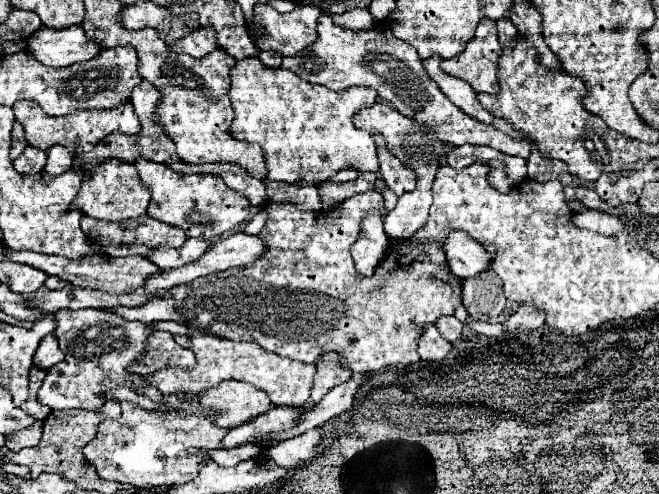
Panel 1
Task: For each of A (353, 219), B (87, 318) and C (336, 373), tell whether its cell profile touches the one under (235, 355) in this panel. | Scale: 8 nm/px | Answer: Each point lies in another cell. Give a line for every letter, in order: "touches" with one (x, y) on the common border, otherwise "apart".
A: touches (263, 348)
B: touches (129, 380)
C: touches (312, 383)

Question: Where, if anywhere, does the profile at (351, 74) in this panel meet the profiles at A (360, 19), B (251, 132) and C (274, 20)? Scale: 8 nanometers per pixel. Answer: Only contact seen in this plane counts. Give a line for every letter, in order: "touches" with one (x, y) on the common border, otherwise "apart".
A: touches (349, 28)
B: touches (328, 87)
C: touches (312, 43)

